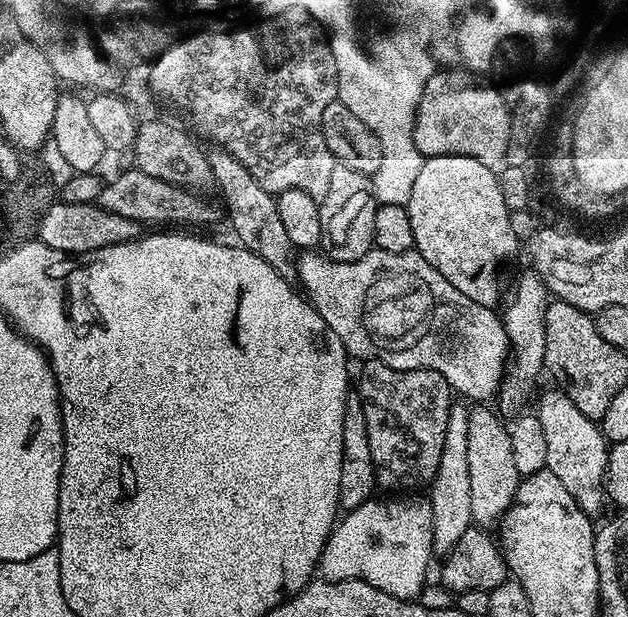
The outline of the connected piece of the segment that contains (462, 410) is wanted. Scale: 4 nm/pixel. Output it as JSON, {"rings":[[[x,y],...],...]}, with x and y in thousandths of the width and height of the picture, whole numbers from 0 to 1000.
{"rings":[[[736,652],[718,653],[713,671],[713,697],[707,703],[707,729],[701,729],[701,755],[682,786],[682,809],[688,820],[688,872],[691,901],[709,904],[732,865],[755,849],[752,840],[752,788],[745,776],[745,677],[748,661]]]}

